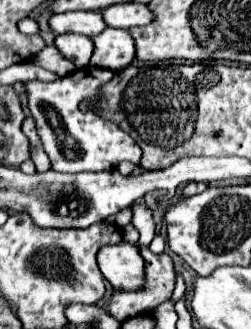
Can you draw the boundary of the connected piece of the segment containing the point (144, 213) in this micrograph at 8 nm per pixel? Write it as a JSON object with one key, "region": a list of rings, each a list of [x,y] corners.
{"region":[[[134,203],[132,205],[132,225],[138,229],[138,233],[140,233],[140,245],[150,245],[150,241],[152,241],[152,237],[154,237],[154,231],[156,231],[156,227],[154,227],[154,217],[152,217],[152,211],[146,207],[146,205],[142,205],[142,203]]]}

